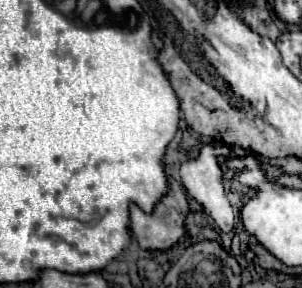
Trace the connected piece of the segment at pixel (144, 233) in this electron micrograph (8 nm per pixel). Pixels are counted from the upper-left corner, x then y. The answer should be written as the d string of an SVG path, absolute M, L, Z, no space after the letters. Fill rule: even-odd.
M131 203L131 231L133 231L135 239L139 241L139 245L143 249L167 251L167 249L179 245L185 239L187 227L185 227L185 221L179 217L179 213L175 209L155 209L153 215L147 215L137 205Z

